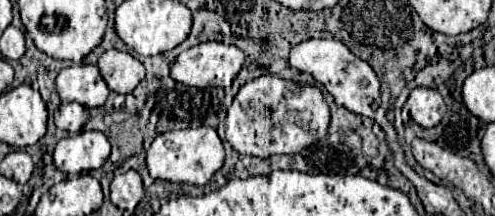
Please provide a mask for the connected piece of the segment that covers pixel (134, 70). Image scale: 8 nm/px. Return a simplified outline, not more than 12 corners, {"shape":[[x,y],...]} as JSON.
{"shape":[[108,50],[98,68],[108,88],[130,94],[146,76],[140,60]]}

